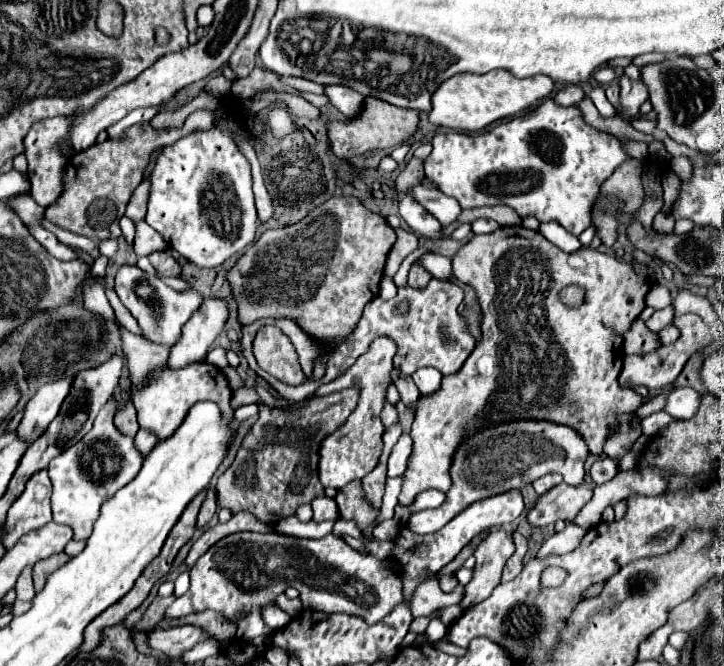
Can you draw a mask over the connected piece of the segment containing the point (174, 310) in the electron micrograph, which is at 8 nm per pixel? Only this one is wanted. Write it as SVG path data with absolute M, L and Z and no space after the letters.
M121 266L119 268L119 272L115 276L115 292L117 292L119 300L123 302L123 306L137 320L137 324L141 328L141 336L147 338L149 342L163 344L163 346L173 346L179 340L185 322L191 318L191 314L203 302L203 296L197 290L175 292L173 288L165 286L159 278L145 274L137 266Z

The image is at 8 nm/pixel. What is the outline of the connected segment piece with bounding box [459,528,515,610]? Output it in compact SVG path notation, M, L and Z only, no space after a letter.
M499 528L493 530L475 550L475 568L473 568L473 578L465 588L463 600L459 606L463 610L483 602L487 596L491 596L493 588L499 584L501 572L505 562L513 556L515 544L513 544L513 534Z

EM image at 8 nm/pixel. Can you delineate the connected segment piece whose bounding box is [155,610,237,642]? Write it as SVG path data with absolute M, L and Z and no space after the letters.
M205 610L199 614L189 614L187 618L177 618L177 620L165 620L155 624L155 628L173 628L173 626L181 626L181 624L195 624L201 630L205 630L213 640L217 642L225 642L229 638L235 638L235 624L227 622L227 618L223 618L223 614L215 614L215 610Z

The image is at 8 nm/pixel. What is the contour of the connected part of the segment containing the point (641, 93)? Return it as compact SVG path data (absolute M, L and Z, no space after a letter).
M625 74L619 78L619 86L621 86L621 94L619 94L619 108L617 108L617 116L623 118L633 118L639 114L639 106L649 100L649 92L647 86L641 82L633 82L629 80Z

